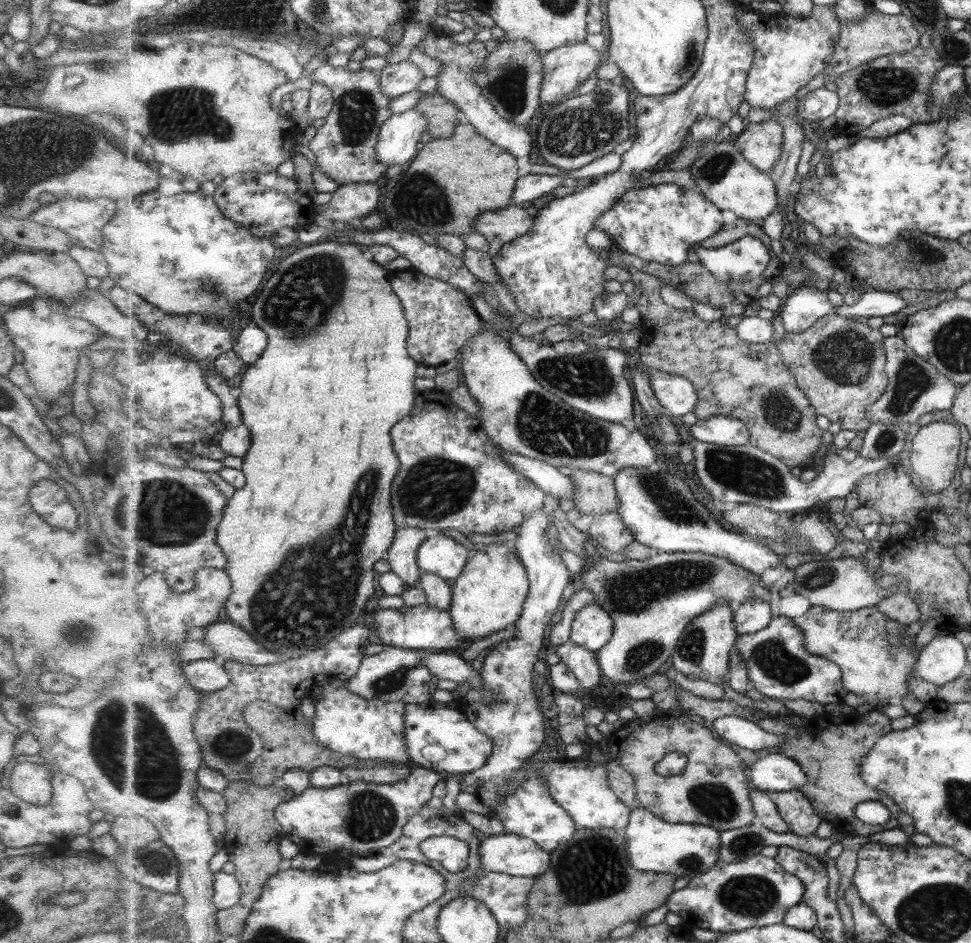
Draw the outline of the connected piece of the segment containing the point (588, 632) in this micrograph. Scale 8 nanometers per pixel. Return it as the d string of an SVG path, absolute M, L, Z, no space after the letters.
M589 604L577 612L569 637L575 644L598 652L610 643L614 635L614 617L609 608Z

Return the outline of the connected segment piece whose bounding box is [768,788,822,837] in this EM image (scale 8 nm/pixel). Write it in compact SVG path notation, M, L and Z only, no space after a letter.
M802 789L787 792L768 792L777 803L782 817L790 824L790 831L796 835L815 836L822 816L814 809L810 798Z

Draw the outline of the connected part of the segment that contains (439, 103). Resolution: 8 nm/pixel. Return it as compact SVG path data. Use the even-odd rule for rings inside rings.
M439 92L425 94L415 108L427 117L427 132L434 138L453 136L455 128L465 121L461 109Z

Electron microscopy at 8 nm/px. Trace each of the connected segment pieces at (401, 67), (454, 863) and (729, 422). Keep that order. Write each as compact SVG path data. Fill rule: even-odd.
M408 59L398 64L387 65L379 72L379 79L382 91L394 99L413 92L425 80L425 75L419 65Z
M447 837L423 841L421 850L428 860L437 862L441 868L453 869L455 873L469 867L471 848L458 838Z
M713 416L699 420L693 428L692 438L702 442L742 447L750 444L750 430L740 419L727 416Z

